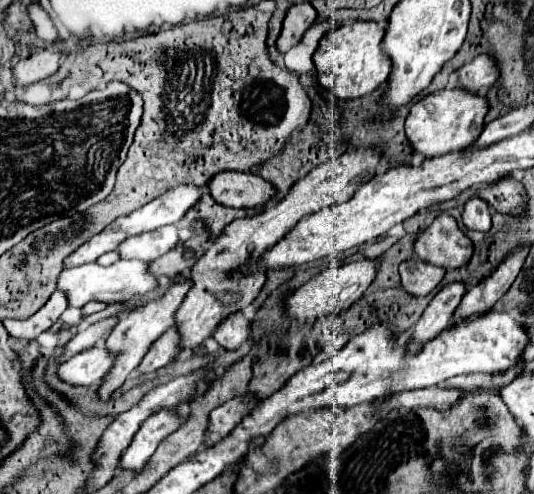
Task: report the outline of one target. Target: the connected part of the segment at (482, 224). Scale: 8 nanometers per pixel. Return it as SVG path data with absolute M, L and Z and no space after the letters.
M473 197L465 203L465 211L463 211L463 223L467 229L471 231L489 231L491 229L491 213L489 213L489 205L479 199Z

